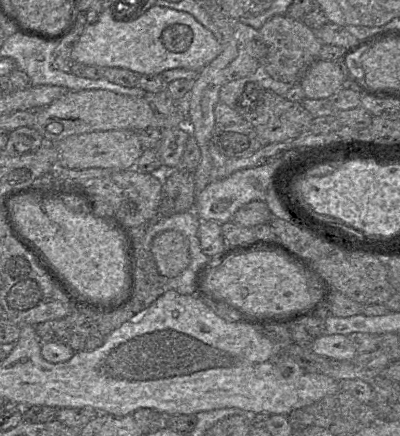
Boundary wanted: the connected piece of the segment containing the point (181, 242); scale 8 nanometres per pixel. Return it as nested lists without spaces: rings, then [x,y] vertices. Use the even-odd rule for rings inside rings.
[[[166,230],[151,242],[151,253],[160,274],[166,278],[180,275],[191,263],[187,238],[176,230]]]

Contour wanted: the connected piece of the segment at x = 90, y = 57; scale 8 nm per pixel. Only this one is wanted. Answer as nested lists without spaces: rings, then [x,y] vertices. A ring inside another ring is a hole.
[[[156,5],[141,15],[127,16],[125,12],[118,11],[118,7],[103,9],[94,23],[84,26],[71,52],[72,61],[128,69],[139,75],[159,75],[173,68],[199,72],[222,51],[222,44],[212,32],[187,12]]]

